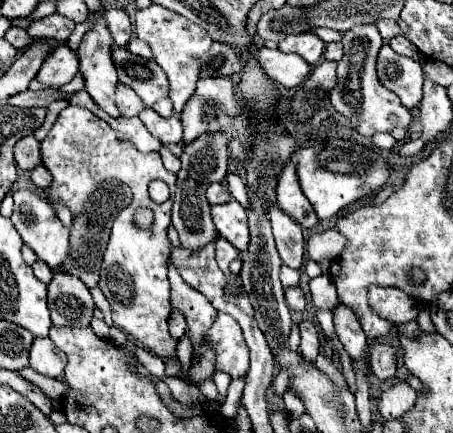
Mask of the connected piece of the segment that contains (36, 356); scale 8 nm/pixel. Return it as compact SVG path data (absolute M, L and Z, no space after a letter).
M34 338L30 350L30 368L48 378L60 378L66 368L66 354L50 338Z

